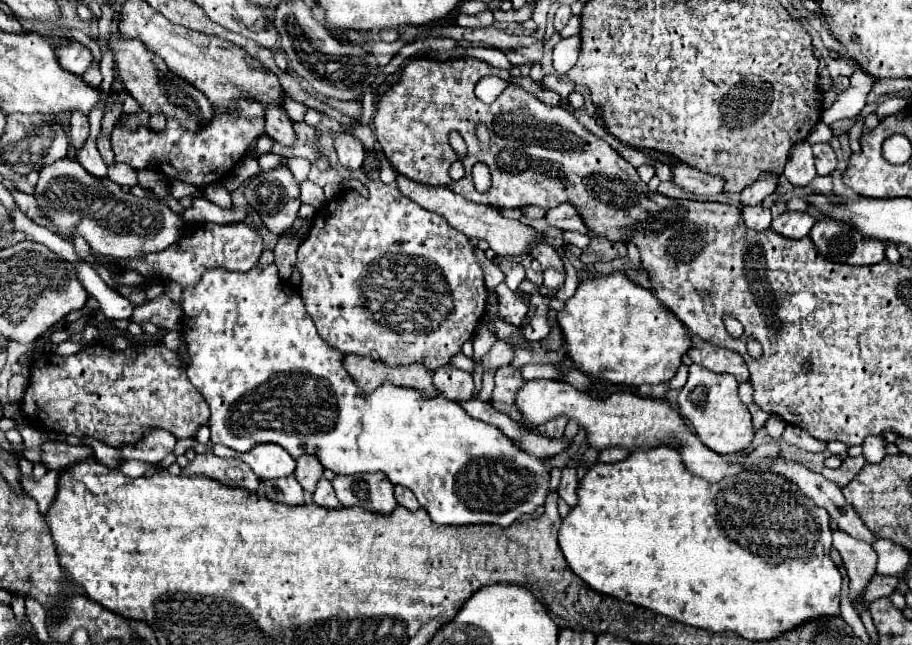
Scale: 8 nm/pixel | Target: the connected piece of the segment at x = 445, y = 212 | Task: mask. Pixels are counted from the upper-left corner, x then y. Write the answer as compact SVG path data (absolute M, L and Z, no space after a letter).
M397 176L397 186L401 188L403 196L411 198L413 202L417 202L421 208L429 210L429 212L435 212L439 216L443 216L451 228L463 232L465 236L469 238L475 238L475 240L487 240L489 242L489 248L497 254L497 256L523 256L523 254L529 254L529 248L537 242L547 242L545 234L519 222L519 220L509 220L509 218L503 218L499 210L495 208L489 208L489 206L483 206L483 204L473 204L469 200L465 200L463 196L457 196L451 188L429 188L425 184L417 184L415 180L405 180L405 176Z

